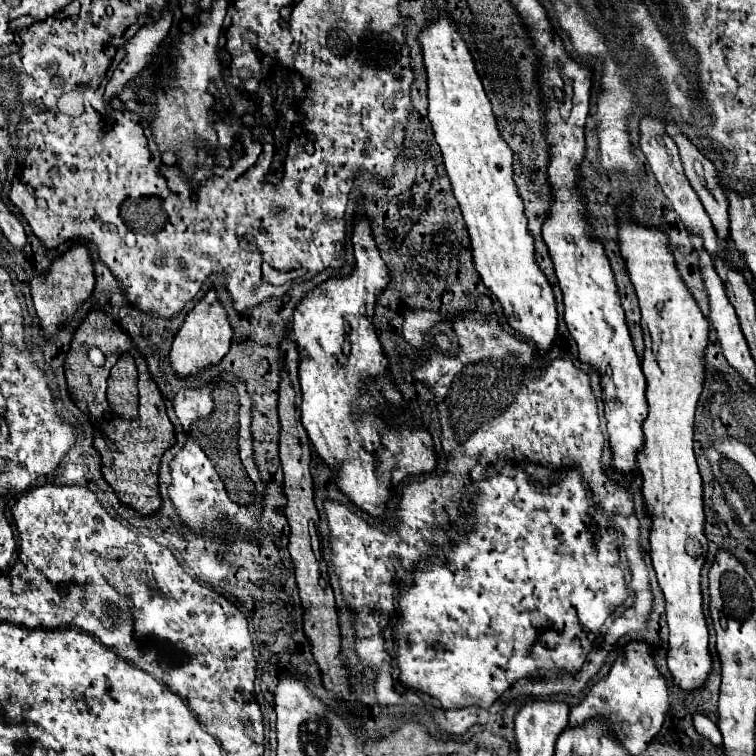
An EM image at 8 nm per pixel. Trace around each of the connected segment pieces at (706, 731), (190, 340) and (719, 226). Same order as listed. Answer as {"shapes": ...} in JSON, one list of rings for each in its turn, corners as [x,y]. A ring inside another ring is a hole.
{"shapes":[[[[696,714],[694,716],[694,728],[700,736],[704,736],[712,746],[722,746],[722,734],[718,730],[718,726],[708,718],[708,716],[702,716],[702,714]]],[[[210,290],[186,316],[180,332],[174,338],[172,350],[170,350],[170,366],[180,378],[192,378],[198,376],[204,368],[218,364],[230,348],[232,340],[232,326],[228,322],[224,306],[218,302],[216,292]]],[[[666,124],[668,136],[676,142],[682,158],[682,166],[686,172],[686,178],[690,180],[694,192],[698,194],[702,206],[706,208],[712,226],[716,226],[716,232],[720,232],[724,240],[728,240],[728,198],[724,188],[718,184],[718,174],[714,164],[688,140],[686,134],[680,132],[678,126]]]]}

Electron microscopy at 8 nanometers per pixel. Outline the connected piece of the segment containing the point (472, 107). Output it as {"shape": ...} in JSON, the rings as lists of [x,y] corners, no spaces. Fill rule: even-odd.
{"shape":[[[448,14],[420,32],[428,74],[428,118],[442,150],[454,196],[464,214],[474,266],[492,294],[500,300],[510,326],[546,352],[556,338],[556,302],[552,286],[534,256],[534,238],[528,232],[524,202],[514,184],[512,150],[498,132],[492,104],[476,74],[472,56]]]}

